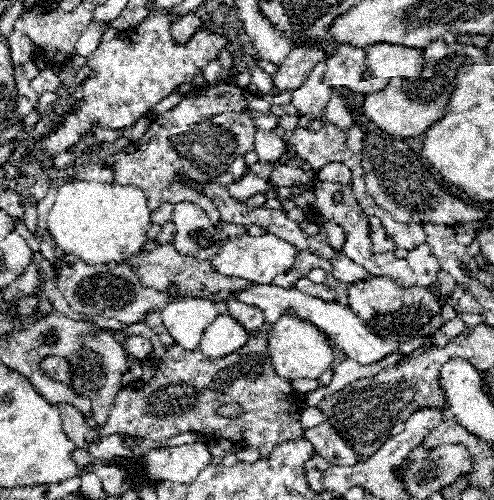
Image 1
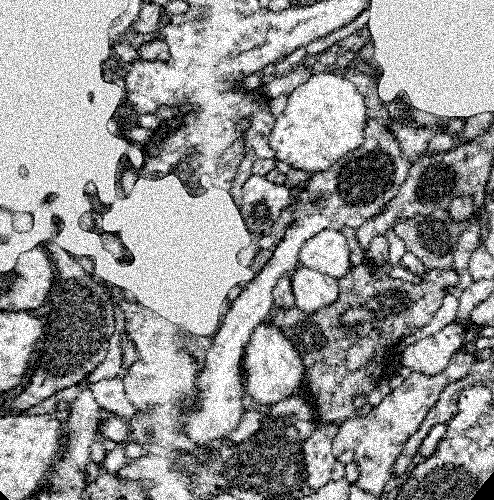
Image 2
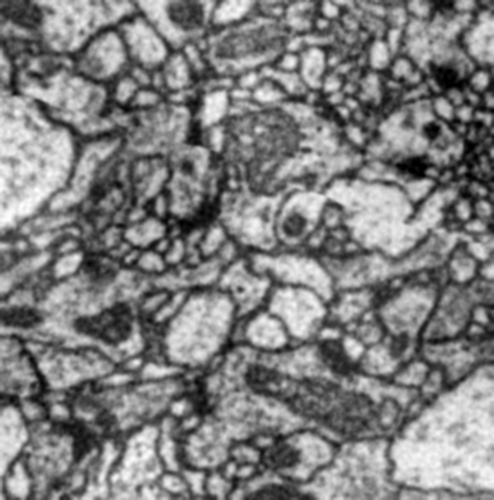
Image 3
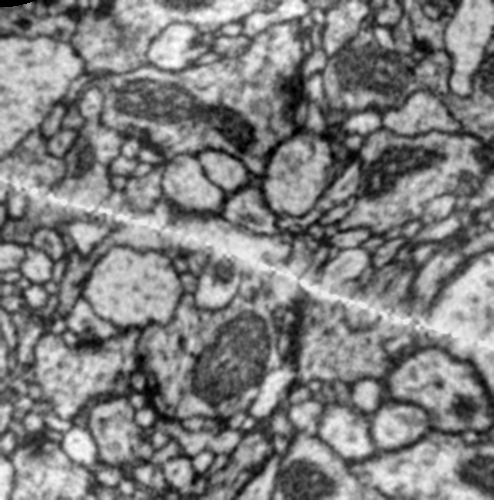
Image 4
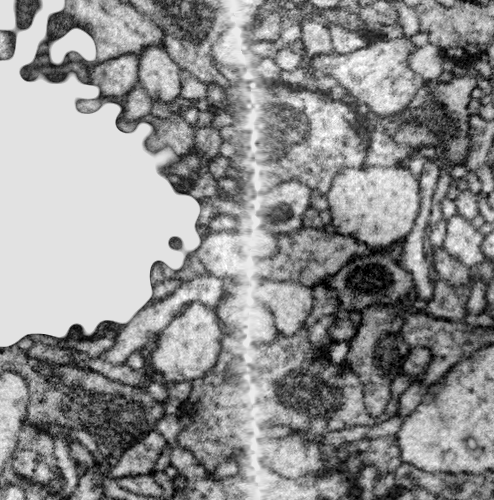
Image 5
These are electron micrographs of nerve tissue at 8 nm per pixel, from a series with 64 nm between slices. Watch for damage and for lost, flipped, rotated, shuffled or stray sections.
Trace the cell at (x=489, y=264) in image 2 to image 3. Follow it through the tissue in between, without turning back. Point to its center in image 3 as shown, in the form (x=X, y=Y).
(x=429, y=391)

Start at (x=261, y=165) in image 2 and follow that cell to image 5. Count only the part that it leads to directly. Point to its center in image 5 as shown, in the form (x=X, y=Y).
(x=319, y=201)

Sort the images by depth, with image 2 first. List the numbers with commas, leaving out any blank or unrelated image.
2, 1, 5, 4, 3

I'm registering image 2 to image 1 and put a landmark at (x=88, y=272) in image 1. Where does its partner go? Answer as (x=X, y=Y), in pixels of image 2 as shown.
(x=362, y=153)

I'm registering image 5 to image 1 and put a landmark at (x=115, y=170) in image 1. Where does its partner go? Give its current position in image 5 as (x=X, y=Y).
(x=359, y=155)

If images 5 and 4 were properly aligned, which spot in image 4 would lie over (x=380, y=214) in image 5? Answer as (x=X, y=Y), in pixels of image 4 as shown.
(x=125, y=276)

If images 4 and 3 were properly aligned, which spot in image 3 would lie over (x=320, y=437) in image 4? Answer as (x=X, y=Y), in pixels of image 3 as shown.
(x=169, y=53)

